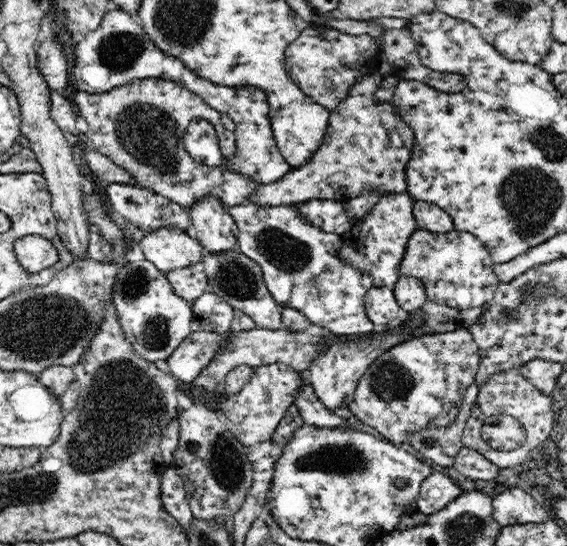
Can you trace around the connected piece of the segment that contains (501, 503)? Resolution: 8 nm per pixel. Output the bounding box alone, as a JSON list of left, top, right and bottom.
[493,487,551,527]

